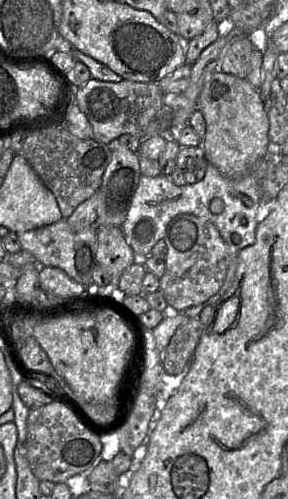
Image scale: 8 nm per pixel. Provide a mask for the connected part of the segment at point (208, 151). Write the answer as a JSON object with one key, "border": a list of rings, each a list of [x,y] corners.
{"border":[[[213,72],[204,84],[198,100],[206,123],[206,135],[202,148],[207,163],[215,166],[219,172],[230,179],[240,179],[268,151],[269,119],[258,89],[247,78]]]}

